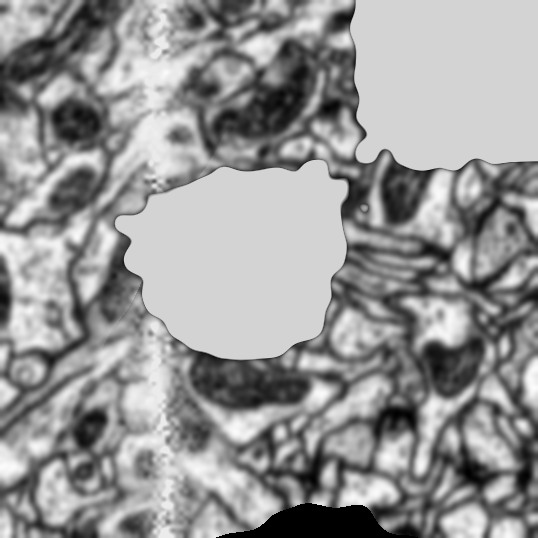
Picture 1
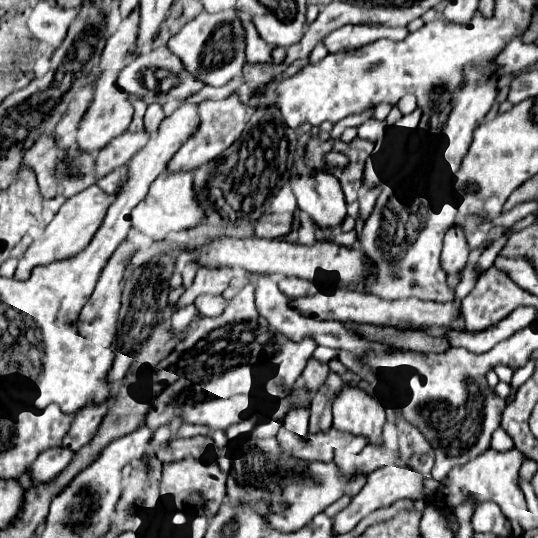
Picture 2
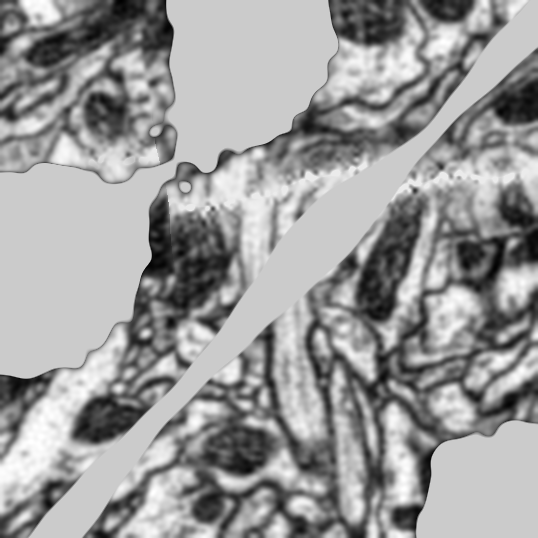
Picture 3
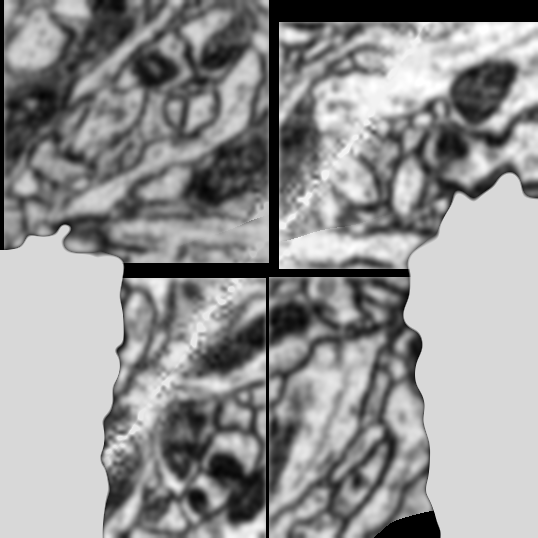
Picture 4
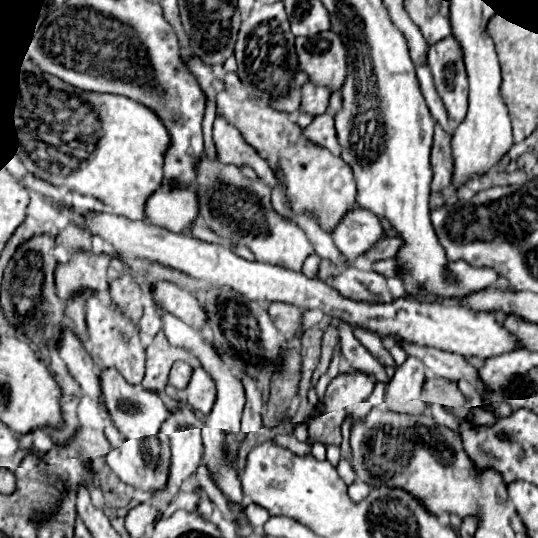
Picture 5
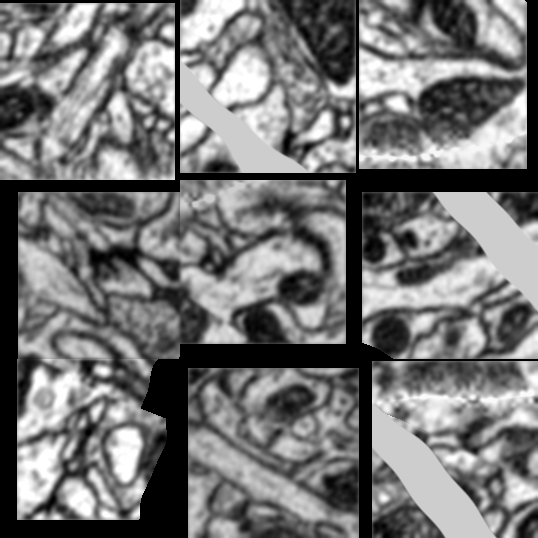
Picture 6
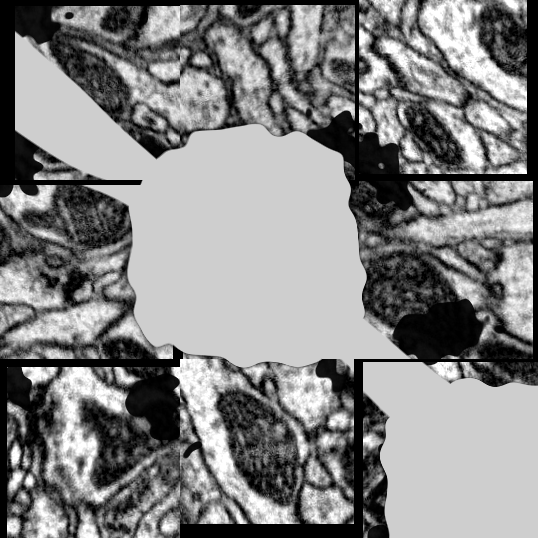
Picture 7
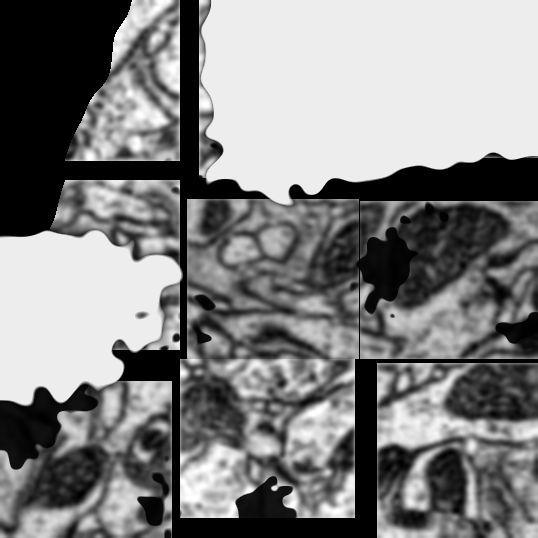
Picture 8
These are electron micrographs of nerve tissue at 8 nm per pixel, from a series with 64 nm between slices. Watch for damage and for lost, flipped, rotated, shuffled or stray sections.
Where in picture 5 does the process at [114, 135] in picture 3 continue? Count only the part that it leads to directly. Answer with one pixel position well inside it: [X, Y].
[139, 413]

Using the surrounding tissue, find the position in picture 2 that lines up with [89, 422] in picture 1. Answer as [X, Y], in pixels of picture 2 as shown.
[128, 507]

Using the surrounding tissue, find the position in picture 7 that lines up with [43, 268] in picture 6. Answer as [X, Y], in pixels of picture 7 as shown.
[101, 314]

